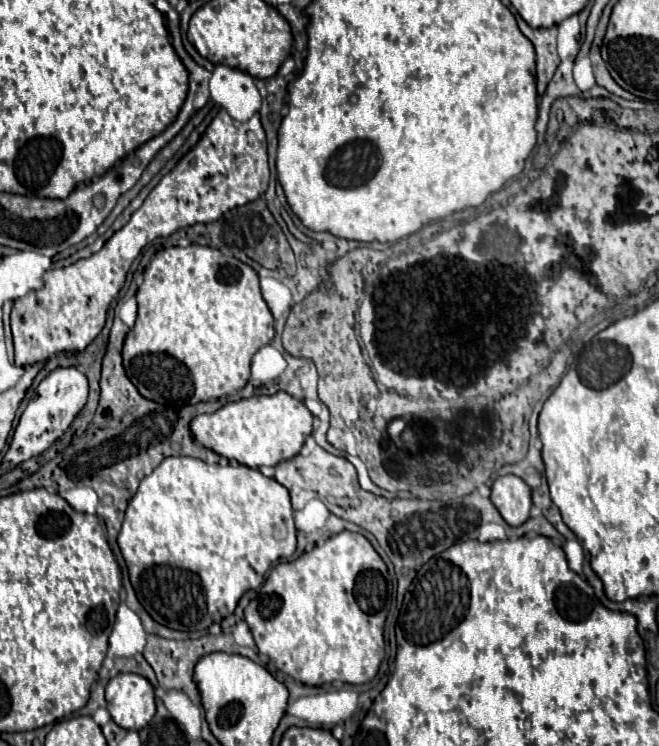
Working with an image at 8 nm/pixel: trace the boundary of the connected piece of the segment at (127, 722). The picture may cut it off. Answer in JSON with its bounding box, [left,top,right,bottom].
[107,674,155,730]

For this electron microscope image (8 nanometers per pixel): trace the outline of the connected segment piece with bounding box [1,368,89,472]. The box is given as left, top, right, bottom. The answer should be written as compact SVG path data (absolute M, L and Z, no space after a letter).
M57 368L49 376L41 380L41 384L35 390L35 396L29 400L25 412L21 414L21 420L15 428L13 440L9 444L9 450L1 462L1 470L9 472L21 462L43 454L57 438L63 436L63 432L71 426L75 416L81 412L81 408L87 402L87 376L77 368Z

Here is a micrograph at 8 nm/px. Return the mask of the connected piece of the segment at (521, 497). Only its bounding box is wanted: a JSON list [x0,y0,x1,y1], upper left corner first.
[491,476,531,526]

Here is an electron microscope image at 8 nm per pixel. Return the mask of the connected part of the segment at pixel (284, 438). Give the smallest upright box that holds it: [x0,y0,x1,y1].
[191,392,313,468]

